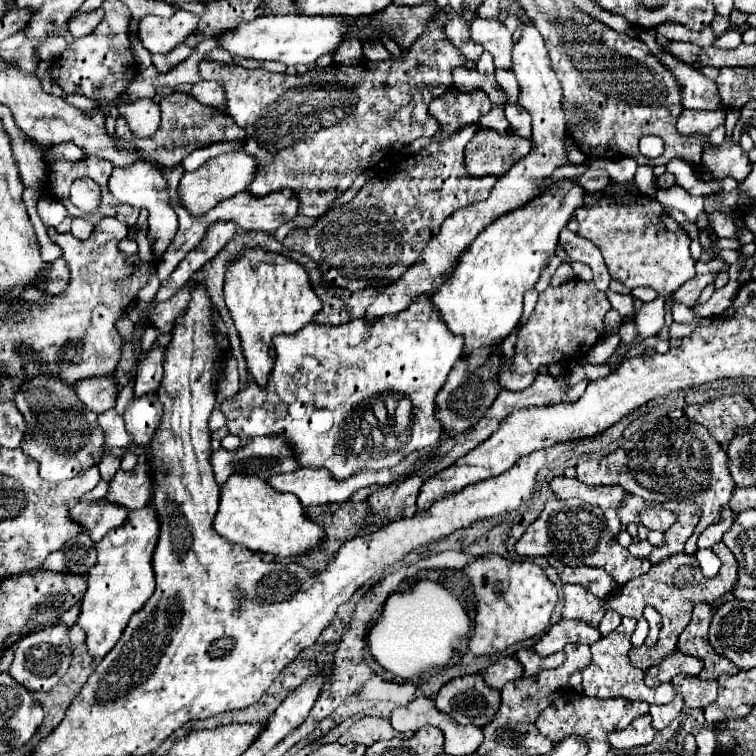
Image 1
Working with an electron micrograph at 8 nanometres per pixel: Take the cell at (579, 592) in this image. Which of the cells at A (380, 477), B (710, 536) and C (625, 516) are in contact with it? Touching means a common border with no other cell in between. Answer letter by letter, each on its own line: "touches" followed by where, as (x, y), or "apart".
A: apart
B: apart
C: apart

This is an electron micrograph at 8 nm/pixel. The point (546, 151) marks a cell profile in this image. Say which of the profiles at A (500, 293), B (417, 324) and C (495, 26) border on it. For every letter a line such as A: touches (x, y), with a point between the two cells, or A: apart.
A: touches (480, 231)
B: touches (397, 312)
C: touches (511, 57)

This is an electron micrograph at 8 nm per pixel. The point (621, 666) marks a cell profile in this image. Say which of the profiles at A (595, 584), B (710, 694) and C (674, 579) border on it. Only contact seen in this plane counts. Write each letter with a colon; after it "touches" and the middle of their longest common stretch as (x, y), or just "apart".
A: apart
B: touches (673, 687)
C: touches (631, 661)

